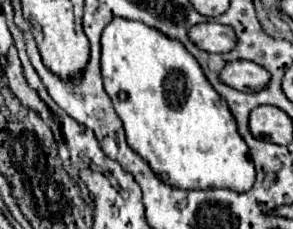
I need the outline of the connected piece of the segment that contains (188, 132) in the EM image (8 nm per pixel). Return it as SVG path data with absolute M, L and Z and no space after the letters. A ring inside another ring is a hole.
M114 18L102 32L102 56L100 56L100 66L102 66L102 78L104 78L104 88L124 124L124 130L126 130L126 140L128 140L128 146L140 154L144 160L150 162L154 174L160 178L160 180L168 180L168 184L172 186L180 186L180 188L230 188L230 190L236 190L236 192L244 192L244 190L250 190L254 180L256 180L256 168L254 168L254 162L250 158L250 148L248 144L242 140L242 136L238 134L238 126L236 126L236 118L234 114L230 112L228 108L228 102L212 88L212 84L208 82L202 66L198 64L198 60L184 48L184 44L176 38L168 38L166 34L162 34L158 28L152 28L144 22L138 22L138 20L126 20L126 18Z

